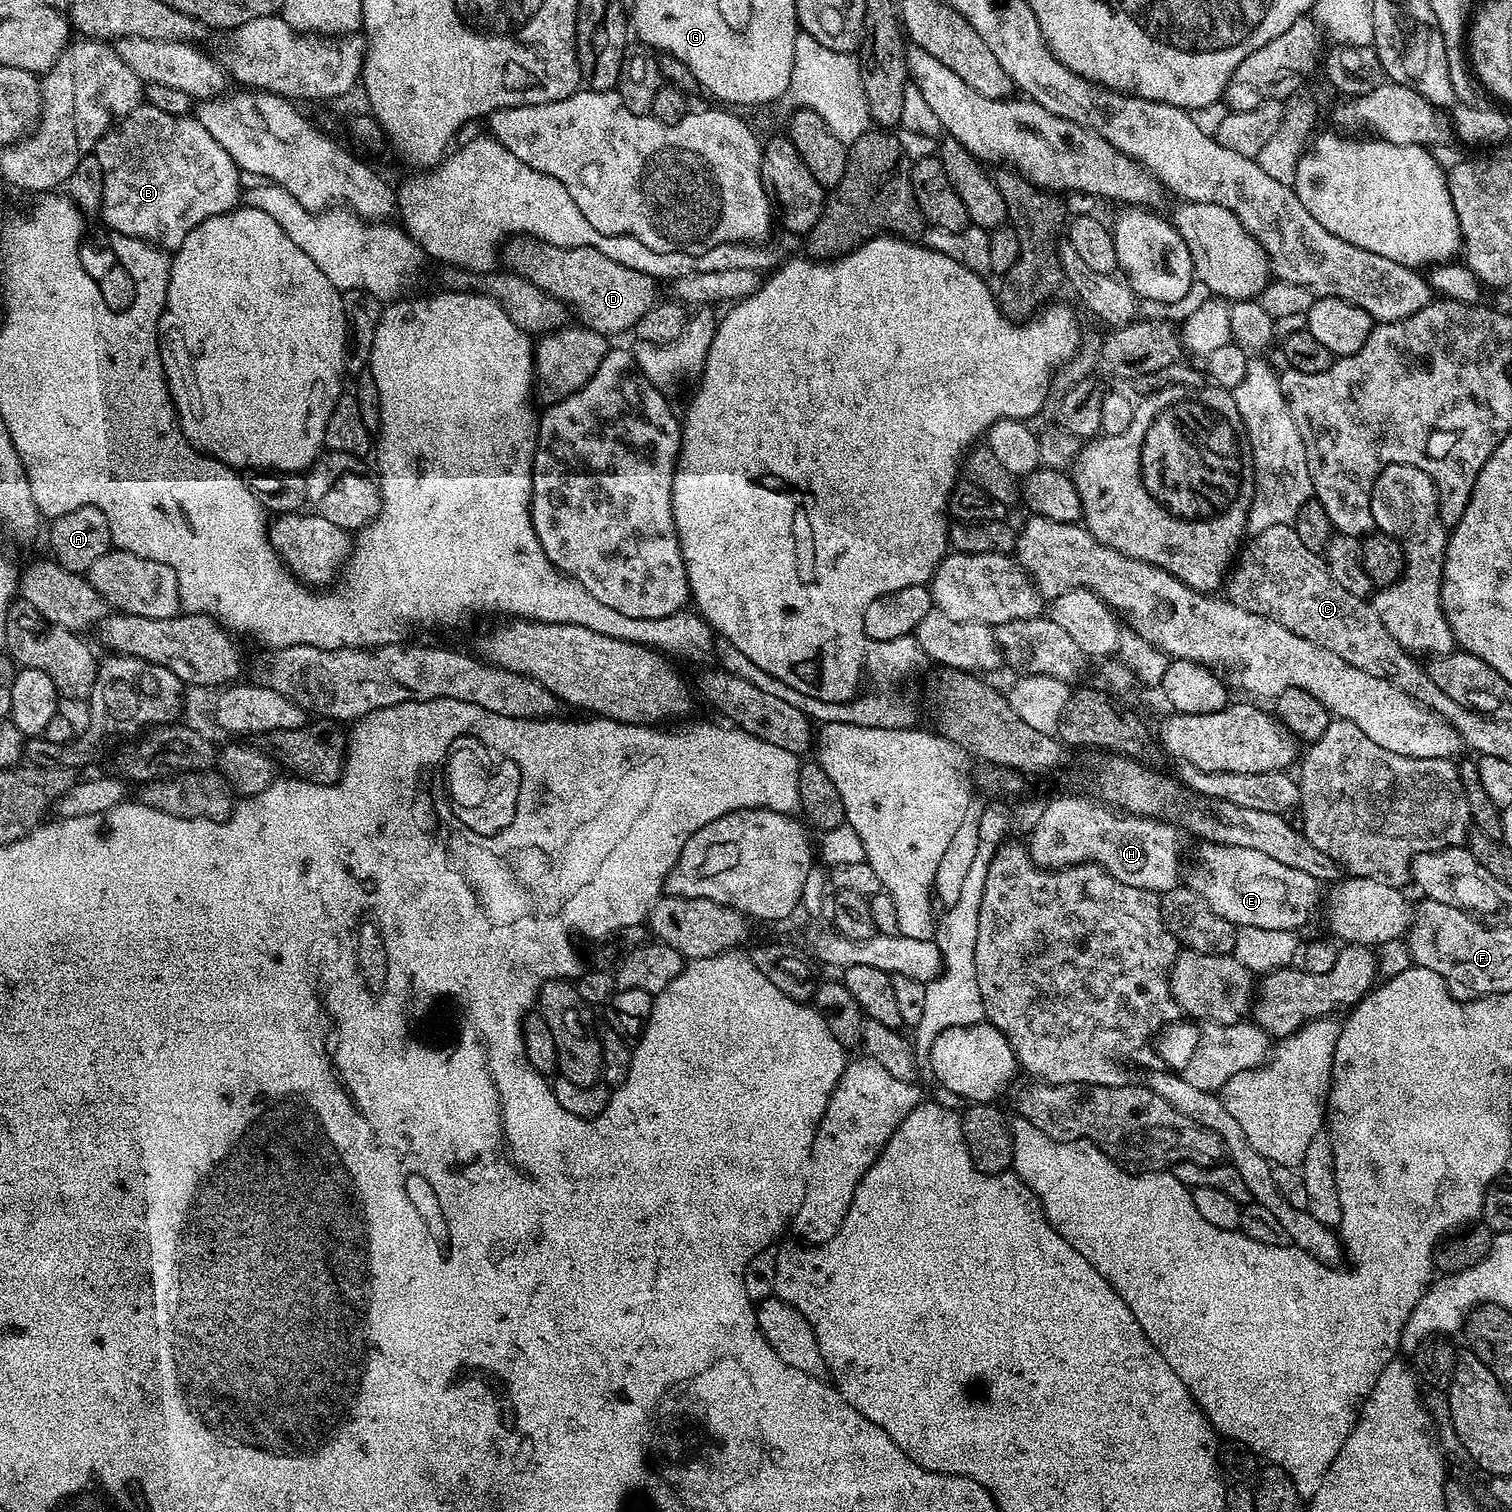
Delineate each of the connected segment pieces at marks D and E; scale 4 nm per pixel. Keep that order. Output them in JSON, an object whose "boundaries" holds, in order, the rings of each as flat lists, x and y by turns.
{"boundaries":[[[516,234,503,245,502,256,503,252,503,267,507,271,530,281,538,286,538,290,556,300,561,300,574,313,575,319,576,316,580,319,577,321,583,327,609,338,615,338,619,332,631,333,642,314,646,314,646,310,650,310,661,299,656,289,657,277,631,264,614,262,614,258,602,254,602,250,597,248,563,248,547,240,533,240]],[[1205,843,1192,868,1190,886,1226,922,1236,925,1237,928,1257,928,1258,930,1286,930,1296,932,1316,912,1316,907,1321,907,1322,892,1320,896,1321,881,1310,878,1310,874,1303,870,1294,870,1285,866,1259,850,1245,850,1243,846,1226,846,1225,844]]]}

